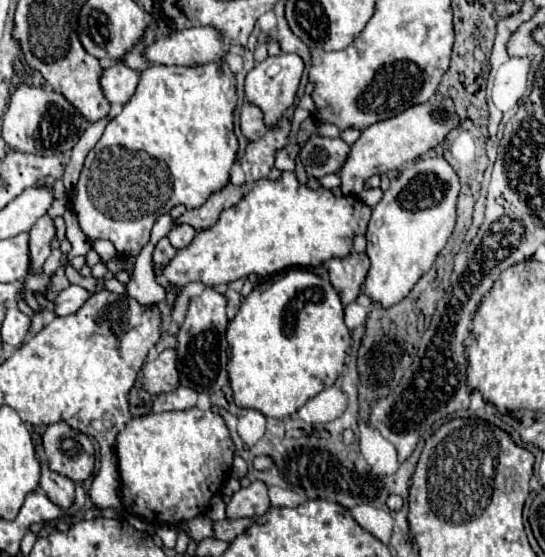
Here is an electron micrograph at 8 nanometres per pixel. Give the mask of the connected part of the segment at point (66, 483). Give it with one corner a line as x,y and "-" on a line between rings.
44,457
40,459
40,467
42,467
42,477
40,477
40,487
44,489
44,493
50,497
50,501
54,501
56,505
60,505
62,509
70,507
74,501
74,481
50,471
48,463

